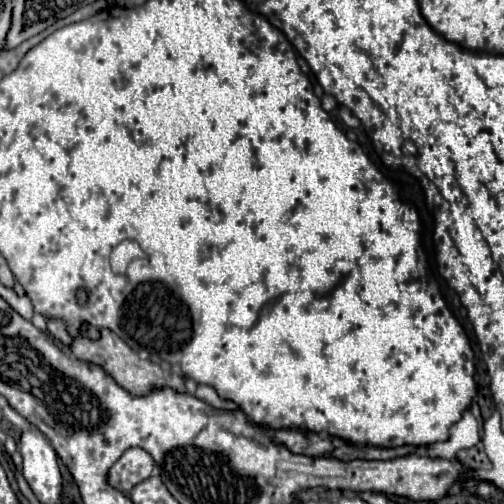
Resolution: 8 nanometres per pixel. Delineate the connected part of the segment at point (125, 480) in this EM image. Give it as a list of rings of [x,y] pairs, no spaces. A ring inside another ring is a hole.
[[[130,448],[122,454],[122,458],[110,468],[108,484],[120,492],[132,490],[136,484],[146,480],[152,474],[154,460],[142,448]]]

